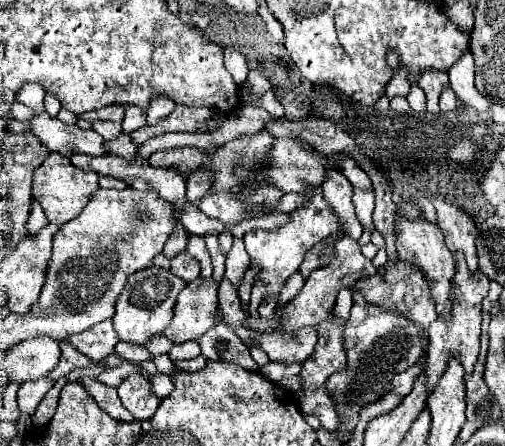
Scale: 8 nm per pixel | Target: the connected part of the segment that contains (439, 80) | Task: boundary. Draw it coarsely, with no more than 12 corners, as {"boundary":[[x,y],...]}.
{"boundary":[[424,70],[414,84],[426,92],[428,112],[440,112],[438,96],[448,74]]}

